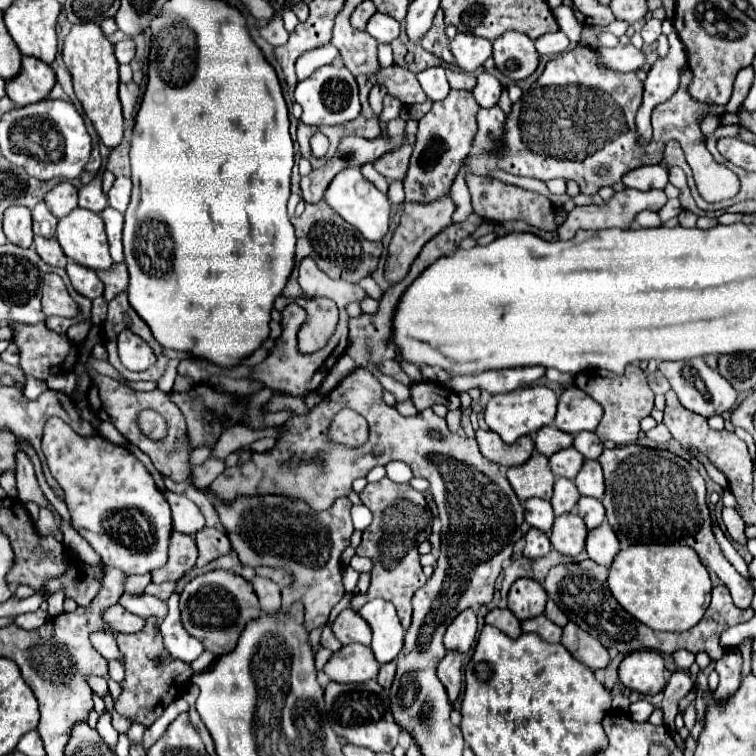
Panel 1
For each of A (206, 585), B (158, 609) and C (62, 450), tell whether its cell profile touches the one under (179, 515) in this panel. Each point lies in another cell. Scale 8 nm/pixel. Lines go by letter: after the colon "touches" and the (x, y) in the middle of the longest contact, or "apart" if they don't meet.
A: apart
B: apart
C: touches (169, 508)

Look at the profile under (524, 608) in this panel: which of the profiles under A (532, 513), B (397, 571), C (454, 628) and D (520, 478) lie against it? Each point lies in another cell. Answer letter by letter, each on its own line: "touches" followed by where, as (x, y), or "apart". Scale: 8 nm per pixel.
A: apart
B: apart
C: apart
D: apart

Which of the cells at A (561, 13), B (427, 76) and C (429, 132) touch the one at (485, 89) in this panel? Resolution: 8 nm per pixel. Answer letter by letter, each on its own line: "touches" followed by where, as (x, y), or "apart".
A: apart
B: apart
C: touches (475, 99)

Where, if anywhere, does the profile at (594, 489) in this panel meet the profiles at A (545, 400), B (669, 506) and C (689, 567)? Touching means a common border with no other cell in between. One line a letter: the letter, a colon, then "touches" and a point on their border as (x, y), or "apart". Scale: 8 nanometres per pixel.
A: apart
B: touches (602, 477)
C: apart

